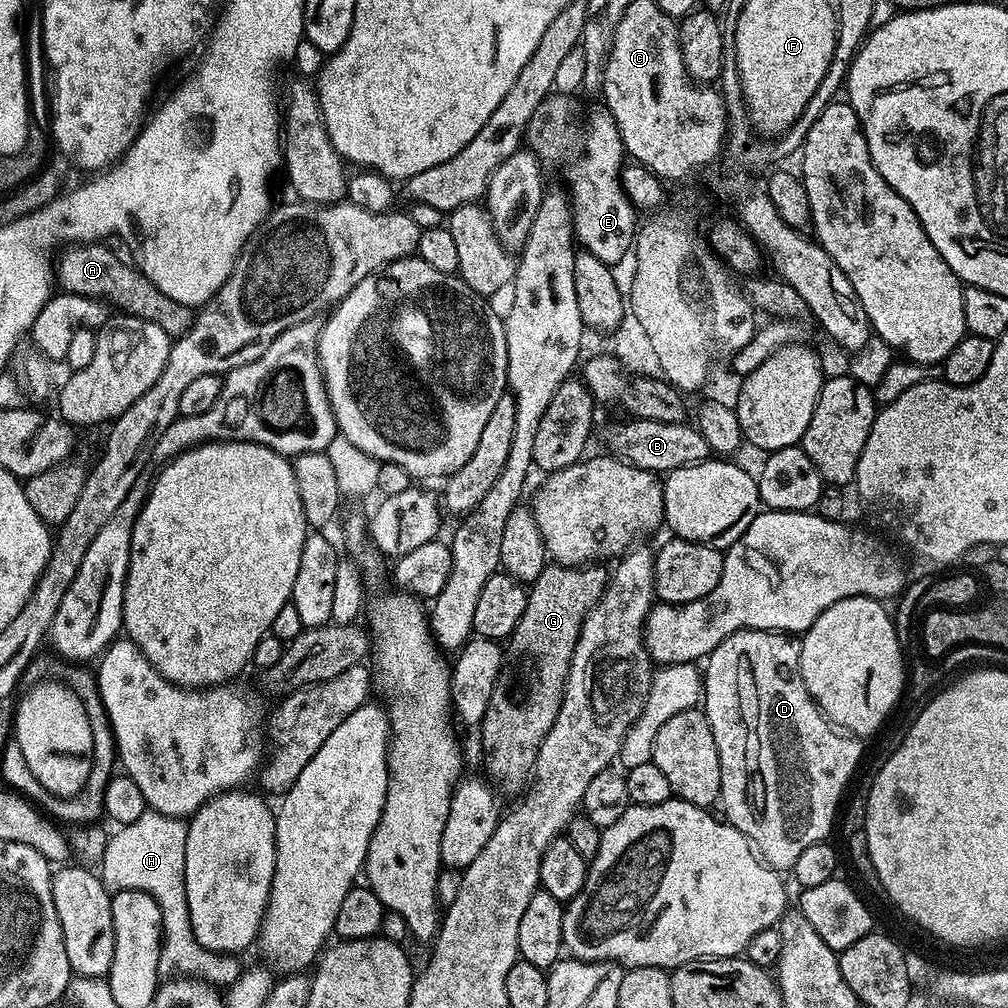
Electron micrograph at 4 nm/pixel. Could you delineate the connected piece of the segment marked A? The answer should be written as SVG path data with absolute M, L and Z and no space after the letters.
M97 242L65 247L59 253L58 263L54 268L54 276L59 287L75 296L88 296L92 300L105 301L113 309L129 316L154 322L171 338L185 336L192 328L193 309L166 298L166 294L162 294L162 290L155 288L131 263L123 264L107 248L108 246L107 243Z

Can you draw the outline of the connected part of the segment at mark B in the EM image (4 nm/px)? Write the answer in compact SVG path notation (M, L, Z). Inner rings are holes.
M653 420L627 421L629 424L616 424L604 432L603 451L617 460L624 460L630 466L647 472L667 474L681 468L709 459L708 443L702 438L700 429L688 422L654 422Z

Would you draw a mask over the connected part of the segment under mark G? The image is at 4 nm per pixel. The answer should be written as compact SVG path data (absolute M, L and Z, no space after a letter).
M552 562L528 588L526 610L522 610L518 626L508 636L503 649L505 665L494 682L490 702L478 725L487 779L500 780L501 789L519 793L531 777L538 750L546 734L550 734L554 718L558 718L564 683L584 619L608 587L609 575L609 569L596 562L587 566Z

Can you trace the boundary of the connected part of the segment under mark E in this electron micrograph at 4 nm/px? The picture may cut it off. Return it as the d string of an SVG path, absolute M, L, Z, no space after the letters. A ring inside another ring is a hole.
M553 94L534 110L526 133L526 144L545 165L557 164L564 168L568 179L566 191L572 202L572 231L574 240L583 251L609 266L631 253L638 231L638 209L632 205L620 181L620 173L626 167L624 143L618 134L618 126L612 123L608 109L597 106L589 122L588 136L576 125L576 104L572 96Z

